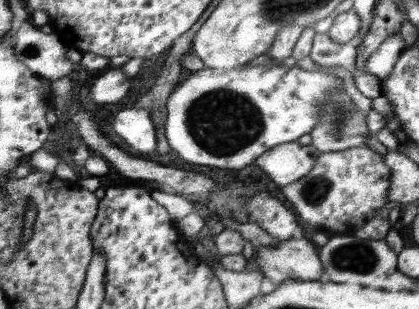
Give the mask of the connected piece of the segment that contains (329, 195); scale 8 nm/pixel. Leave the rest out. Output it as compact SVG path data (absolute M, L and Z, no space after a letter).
M360 145L341 151L321 153L310 172L300 180L280 186L286 200L294 206L298 218L317 231L334 235L348 234L362 228L388 202L390 168L381 154Z

